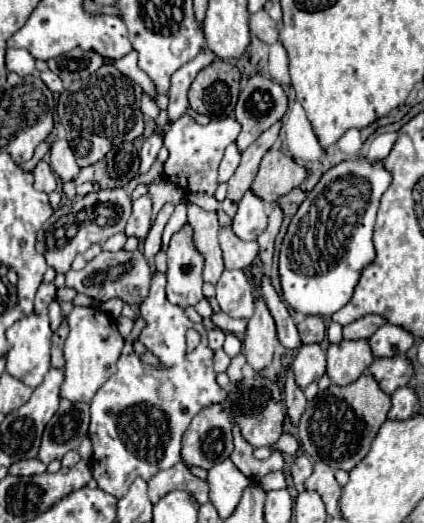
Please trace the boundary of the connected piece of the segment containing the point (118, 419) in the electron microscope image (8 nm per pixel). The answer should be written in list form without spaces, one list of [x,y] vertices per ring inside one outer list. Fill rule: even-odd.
[[[156,273],[152,277],[152,287],[150,287],[150,295],[148,301],[144,301],[140,305],[140,317],[148,323],[144,327],[144,331],[140,333],[140,341],[158,357],[160,361],[160,369],[154,365],[146,365],[138,359],[136,353],[130,355],[122,355],[118,359],[118,371],[98,389],[98,393],[94,395],[92,403],[90,403],[90,431],[88,437],[92,441],[92,475],[98,481],[98,487],[104,489],[106,493],[114,495],[114,497],[124,497],[124,493],[128,491],[128,485],[136,479],[142,477],[144,481],[150,481],[158,471],[170,469],[172,465],[180,463],[180,439],[182,433],[186,431],[186,427],[190,425],[192,417],[196,413],[200,413],[200,409],[206,409],[208,405],[220,403],[226,399],[226,391],[216,383],[216,373],[212,369],[212,351],[208,349],[208,339],[206,339],[206,331],[200,323],[192,323],[186,315],[184,309],[178,305],[172,305],[166,299],[164,293],[166,287],[166,277],[162,273]],[[188,329],[196,329],[202,337],[200,345],[194,351],[186,351],[186,331]]]

